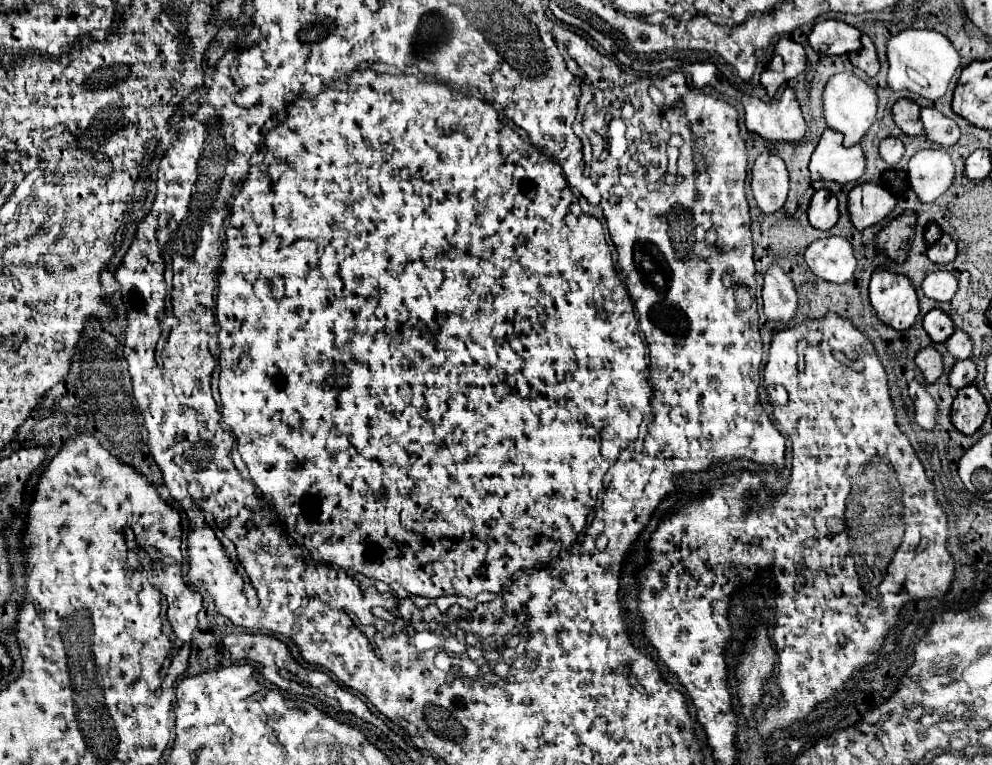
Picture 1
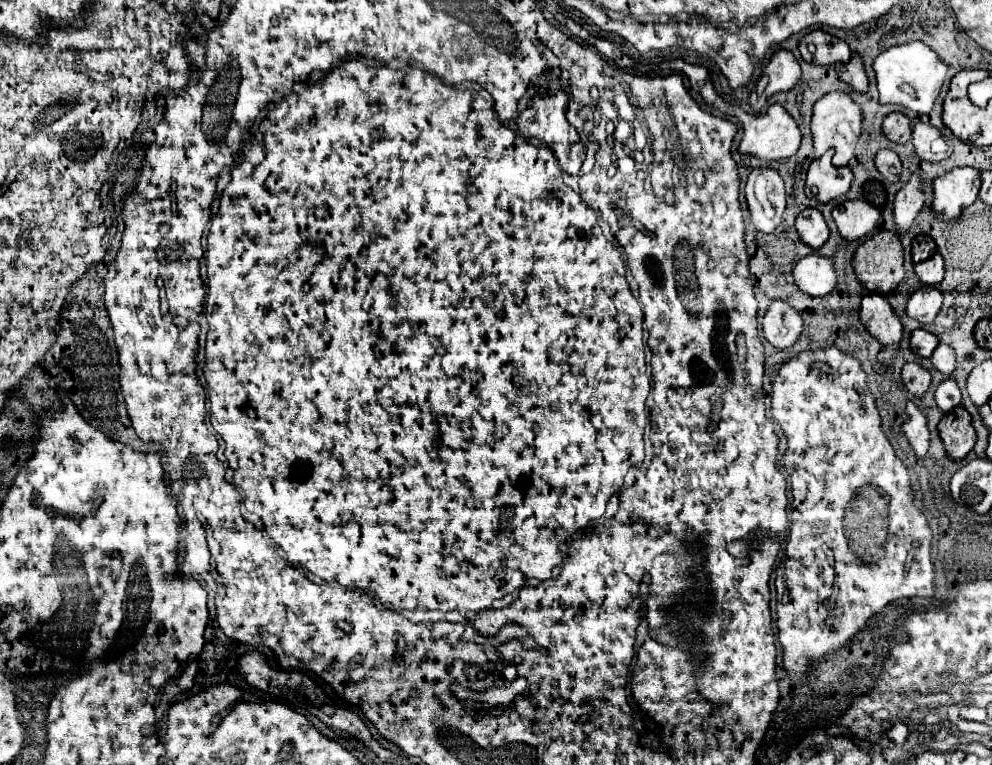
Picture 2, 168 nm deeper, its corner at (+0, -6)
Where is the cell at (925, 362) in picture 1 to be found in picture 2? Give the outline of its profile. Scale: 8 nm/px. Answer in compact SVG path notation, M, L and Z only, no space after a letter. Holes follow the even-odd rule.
M917 362L905 364L903 372L901 372L901 378L903 378L905 388L915 396L923 396L931 386L931 372Z

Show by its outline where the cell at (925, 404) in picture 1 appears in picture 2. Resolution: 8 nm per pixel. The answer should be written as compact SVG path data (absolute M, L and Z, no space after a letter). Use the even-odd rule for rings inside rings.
M911 400L907 402L907 422L903 424L903 432L909 440L909 444L913 446L917 456L925 456L929 450L929 428L927 428L927 416L921 412L921 408L917 404L913 404Z

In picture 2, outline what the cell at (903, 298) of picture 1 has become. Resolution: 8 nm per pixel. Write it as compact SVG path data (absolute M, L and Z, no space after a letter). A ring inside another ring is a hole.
M869 292L863 296L861 322L881 344L897 344L903 338L903 324L885 294Z

